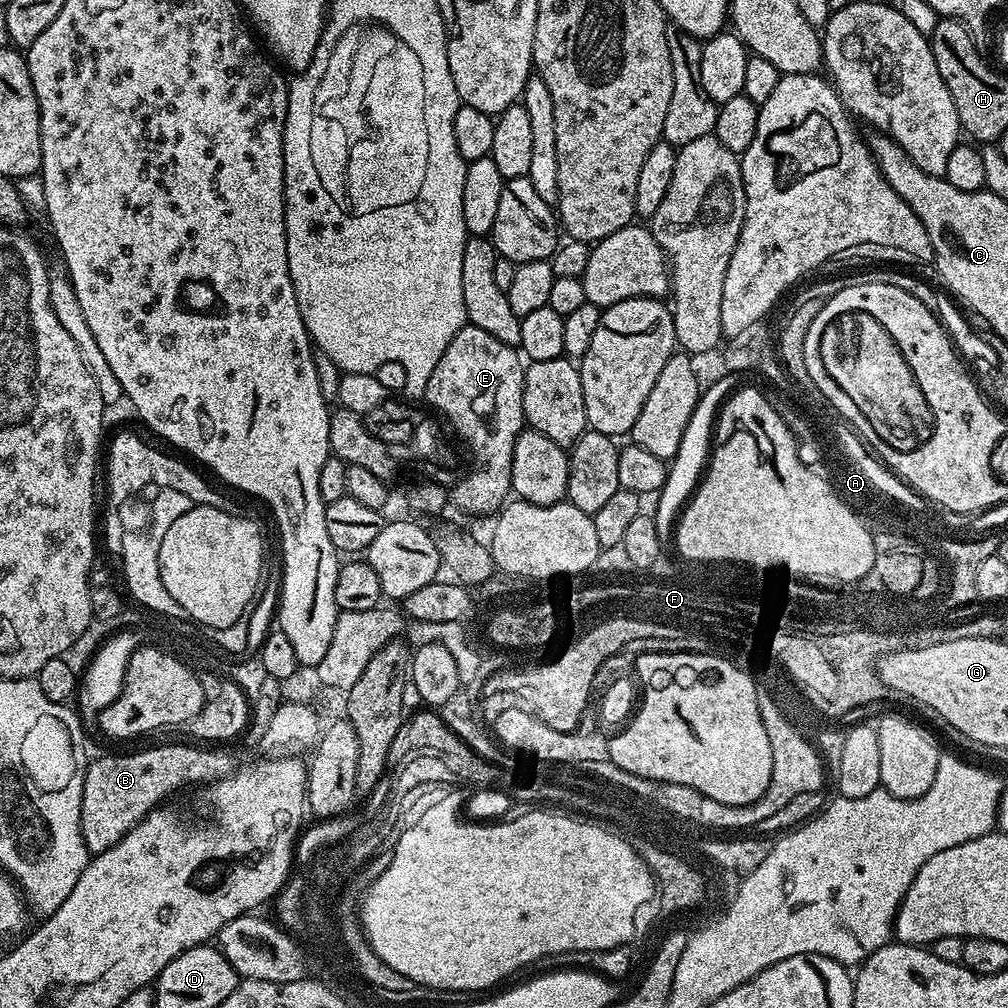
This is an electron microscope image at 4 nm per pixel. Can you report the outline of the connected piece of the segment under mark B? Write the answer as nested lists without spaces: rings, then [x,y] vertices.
[[[187,743],[160,744],[157,748],[144,748],[125,756],[100,756],[85,767],[80,829],[89,853],[110,850],[110,846],[121,840],[148,812],[165,803],[171,792],[215,782],[236,771],[238,761],[230,753]]]

